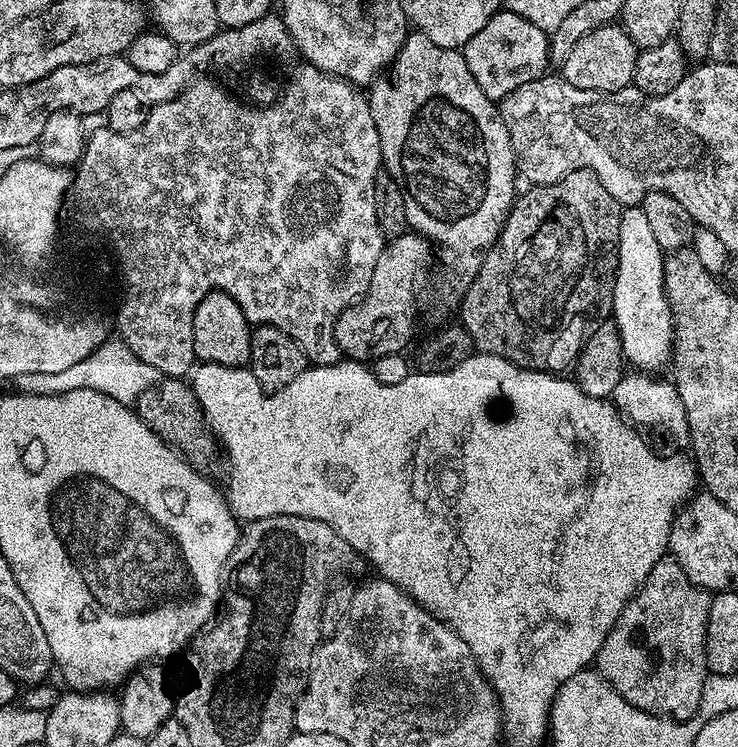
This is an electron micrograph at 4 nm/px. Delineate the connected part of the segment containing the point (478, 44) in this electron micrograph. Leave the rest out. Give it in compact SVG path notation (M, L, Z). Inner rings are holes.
M499 11L481 23L480 29L473 32L462 49L466 66L470 66L470 74L474 74L474 82L478 82L485 94L497 102L518 90L518 86L526 86L526 82L540 79L550 68L549 33L538 30L534 22L526 22L526 18L518 14Z

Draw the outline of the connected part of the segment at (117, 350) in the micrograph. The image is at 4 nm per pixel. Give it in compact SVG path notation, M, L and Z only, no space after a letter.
M119 338L105 340L90 358L82 358L74 366L61 370L58 374L22 374L14 381L17 393L30 394L62 394L66 390L98 390L98 394L110 394L118 402L132 406L142 394L142 390L155 384L158 379L157 365L142 362L134 350L130 350Z

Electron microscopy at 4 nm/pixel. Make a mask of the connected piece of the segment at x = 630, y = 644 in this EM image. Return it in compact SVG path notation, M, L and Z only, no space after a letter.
M671 558L660 560L640 585L636 595L628 601L614 622L606 642L602 642L600 653L594 664L608 685L630 706L655 716L666 716L669 720L685 720L693 716L702 702L702 690L709 676L706 662L706 622L712 596L699 588Z

